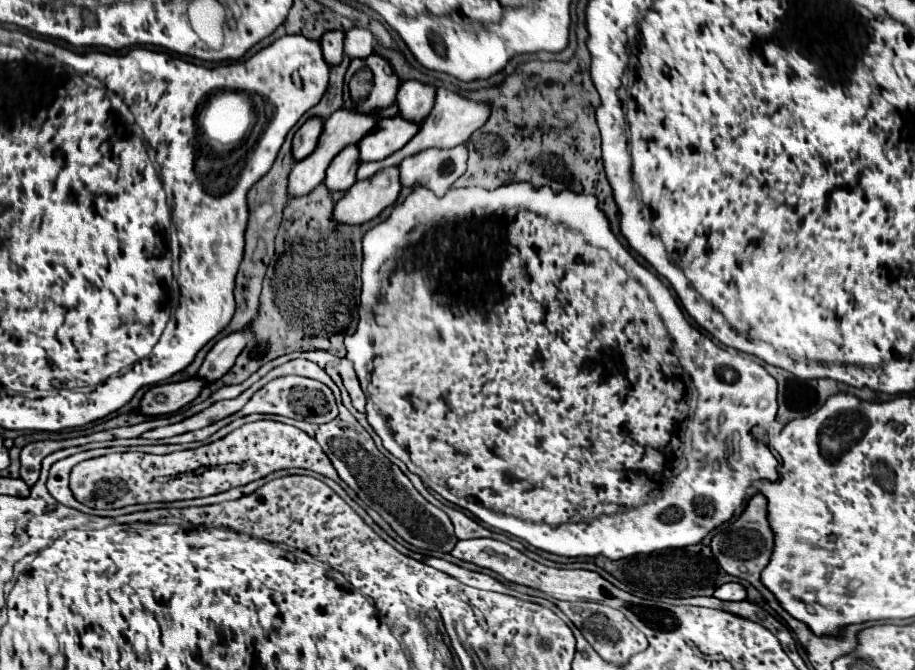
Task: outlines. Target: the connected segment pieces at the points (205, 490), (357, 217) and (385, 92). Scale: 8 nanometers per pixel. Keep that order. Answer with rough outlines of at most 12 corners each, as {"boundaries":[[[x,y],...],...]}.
{"boundaries":[[[260,420],[166,456],[72,470],[102,510],[220,494],[282,468],[328,476],[320,444]],[[398,168],[390,188],[356,182],[334,206],[342,224],[364,224],[394,206],[402,190]],[[370,54],[374,88],[356,110],[372,112],[396,102],[400,80],[390,62]]]}

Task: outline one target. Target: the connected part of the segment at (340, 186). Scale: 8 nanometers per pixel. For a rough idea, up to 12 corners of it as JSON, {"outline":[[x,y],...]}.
{"outline":[[346,146],[326,170],[326,188],[346,192],[356,182],[358,146]]}

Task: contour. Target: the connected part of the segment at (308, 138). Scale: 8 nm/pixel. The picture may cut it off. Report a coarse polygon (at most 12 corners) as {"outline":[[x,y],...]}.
{"outline":[[312,116],[294,134],[294,160],[314,152],[324,120]]}

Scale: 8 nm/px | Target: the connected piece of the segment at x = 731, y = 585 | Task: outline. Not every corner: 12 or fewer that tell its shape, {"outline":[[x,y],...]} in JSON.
{"outline":[[738,582],[722,584],[714,592],[720,600],[746,600]]}

